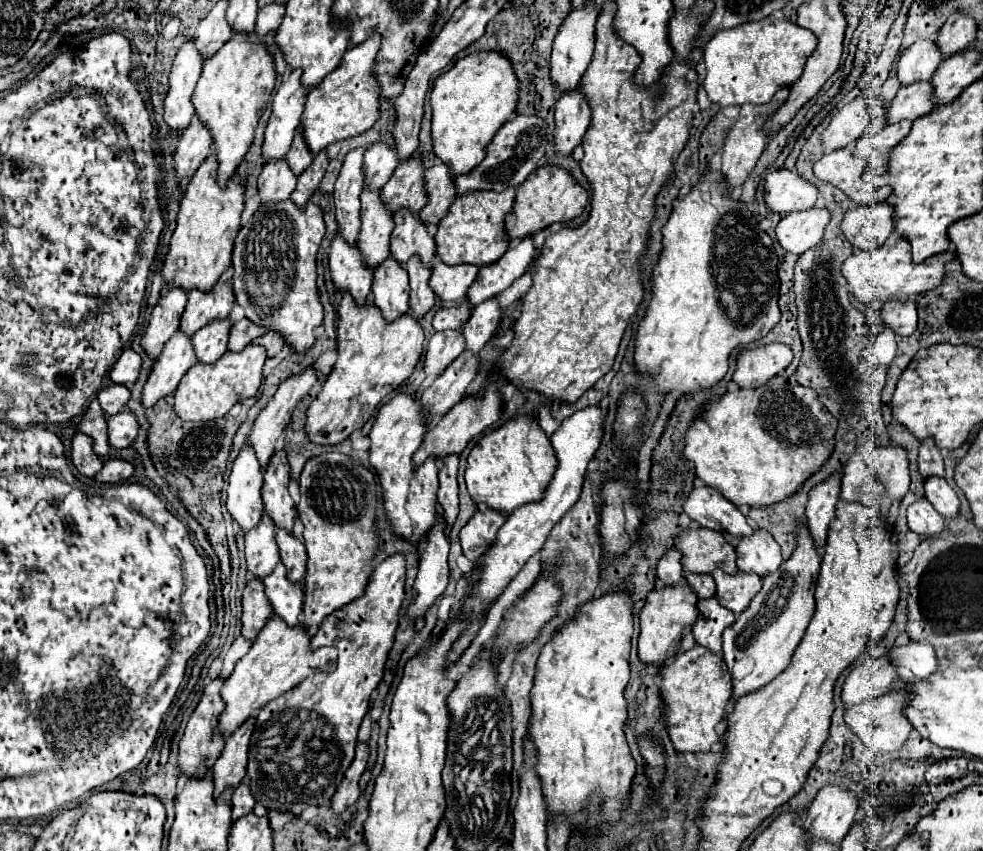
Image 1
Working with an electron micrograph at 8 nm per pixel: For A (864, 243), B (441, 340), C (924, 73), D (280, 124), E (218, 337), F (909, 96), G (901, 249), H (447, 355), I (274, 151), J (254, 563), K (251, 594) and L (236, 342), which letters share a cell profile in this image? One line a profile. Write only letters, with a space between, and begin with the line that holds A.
A
B H
C
D I
E
F
G
J
K
L

